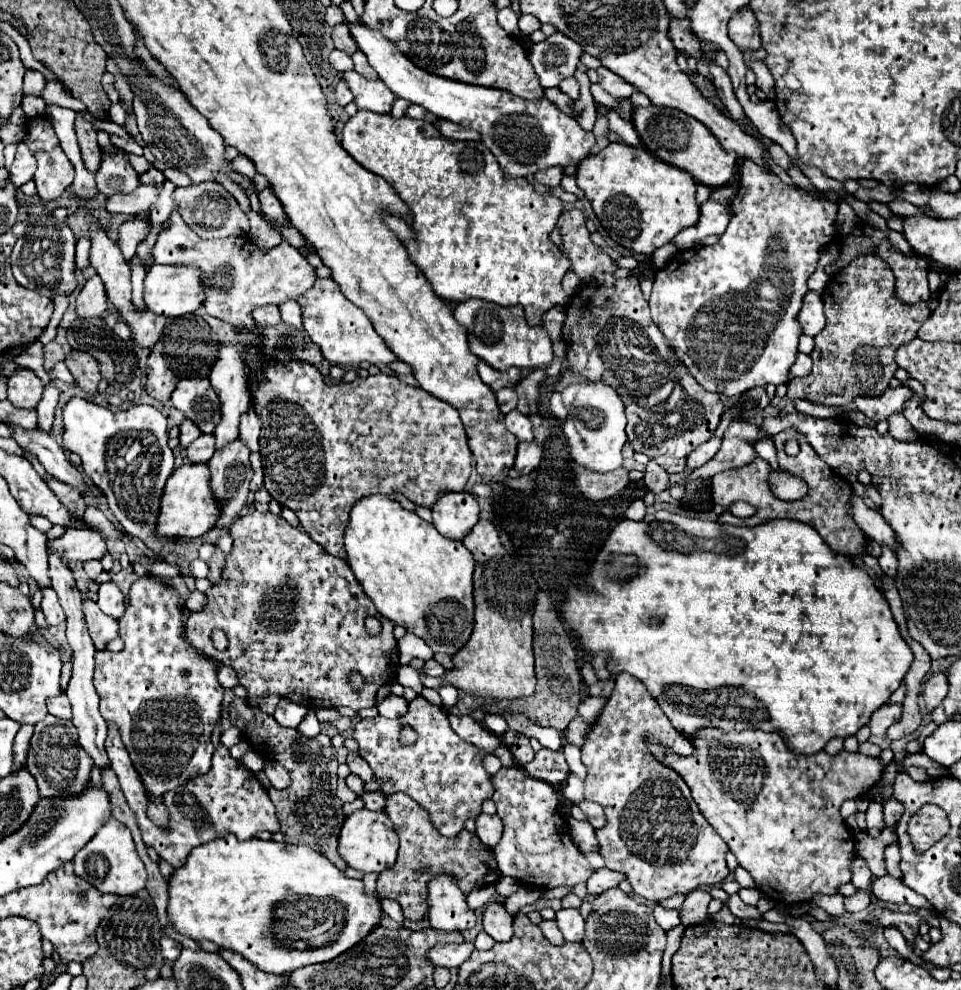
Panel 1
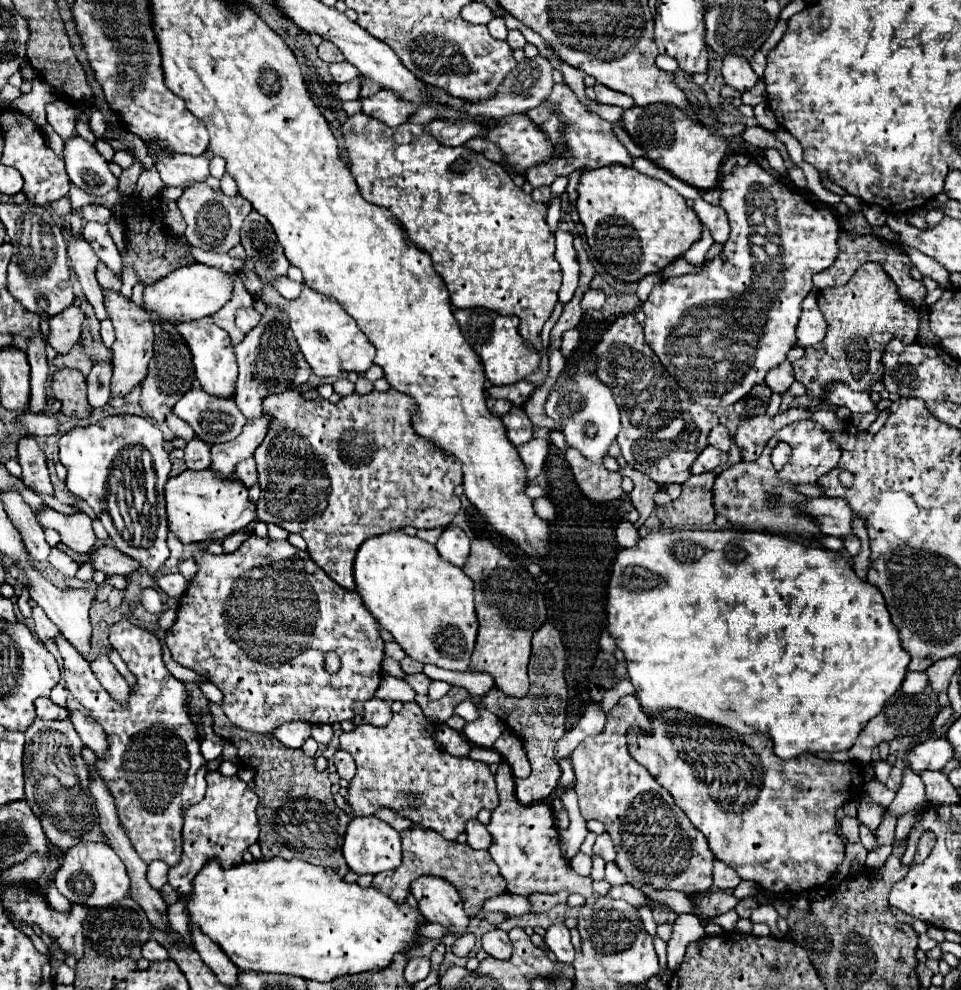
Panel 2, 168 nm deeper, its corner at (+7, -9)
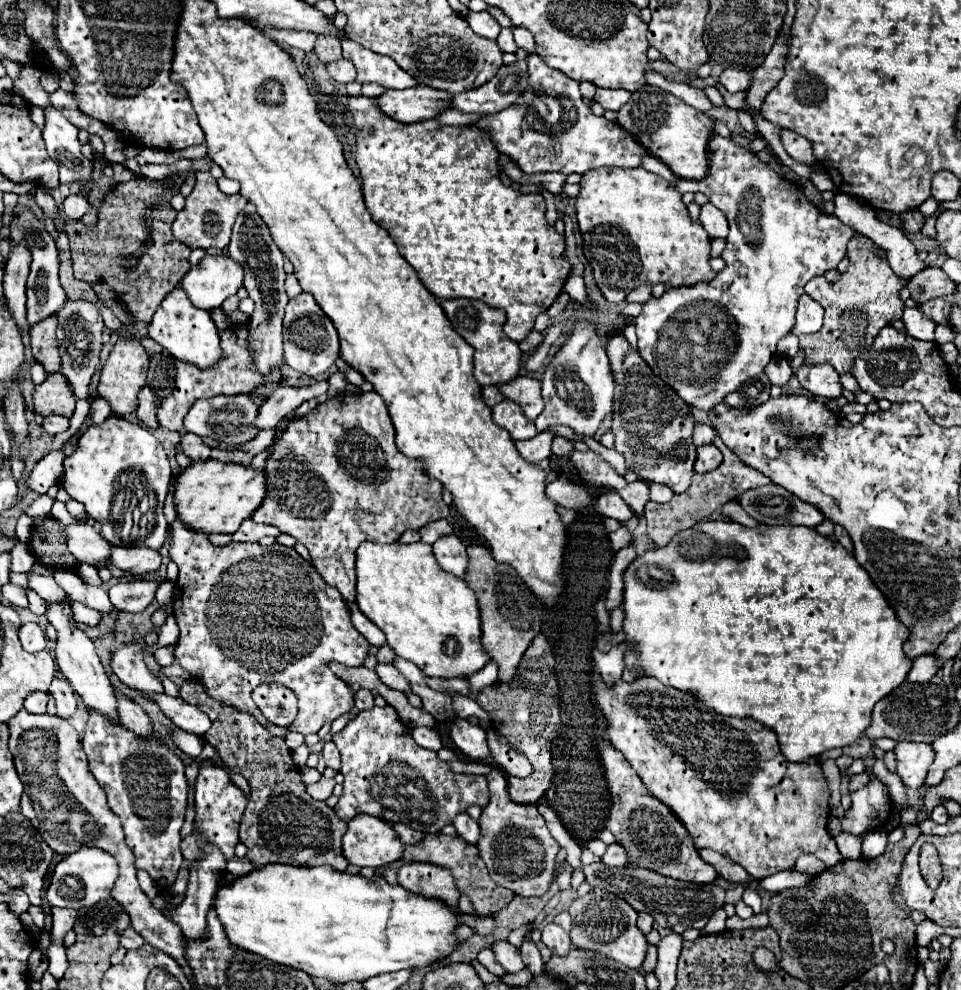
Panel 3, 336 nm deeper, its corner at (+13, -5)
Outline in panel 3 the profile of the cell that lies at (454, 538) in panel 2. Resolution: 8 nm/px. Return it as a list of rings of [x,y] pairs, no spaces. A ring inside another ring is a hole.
[[[454,534],[442,536],[440,540],[436,540],[432,544],[434,548],[434,556],[438,560],[438,564],[442,566],[442,570],[452,572],[454,576],[462,578],[468,566],[468,556],[466,556],[466,546],[462,544],[462,540]]]

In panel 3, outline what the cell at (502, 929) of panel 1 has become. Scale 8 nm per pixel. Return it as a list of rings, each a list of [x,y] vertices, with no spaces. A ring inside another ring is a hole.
[[[498,940],[498,942],[492,944],[490,950],[494,952],[498,964],[500,964],[506,972],[516,974],[516,972],[520,972],[520,970],[524,968],[524,962],[522,962],[522,958],[520,958],[520,950],[518,950],[516,946],[512,946],[510,942]]]

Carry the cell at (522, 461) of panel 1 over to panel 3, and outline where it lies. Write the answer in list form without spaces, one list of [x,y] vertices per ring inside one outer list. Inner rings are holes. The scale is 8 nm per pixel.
[[[538,432],[534,438],[530,440],[520,440],[516,442],[516,448],[520,452],[520,456],[532,464],[542,462],[544,458],[550,456],[550,442],[552,442],[554,434],[552,432]]]

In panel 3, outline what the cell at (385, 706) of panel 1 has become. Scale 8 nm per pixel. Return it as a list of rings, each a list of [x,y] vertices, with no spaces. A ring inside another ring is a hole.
[[[360,688],[356,694],[354,694],[354,704],[358,710],[368,710],[368,708],[374,708],[374,696],[370,690],[366,688]]]

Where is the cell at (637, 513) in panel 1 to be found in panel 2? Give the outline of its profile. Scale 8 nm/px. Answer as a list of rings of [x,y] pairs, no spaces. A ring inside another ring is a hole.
[[[622,522],[616,528],[616,540],[618,540],[620,548],[632,548],[638,542],[638,530],[630,522]]]

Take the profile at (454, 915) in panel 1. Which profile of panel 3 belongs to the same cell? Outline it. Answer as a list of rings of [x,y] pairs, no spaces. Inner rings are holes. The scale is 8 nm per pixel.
[[[410,862],[398,872],[398,884],[418,896],[442,900],[448,908],[458,908],[460,892],[454,886],[454,878],[446,868],[434,864]]]

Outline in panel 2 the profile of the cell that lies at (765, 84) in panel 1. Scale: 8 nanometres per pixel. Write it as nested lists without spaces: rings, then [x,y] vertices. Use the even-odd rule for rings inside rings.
[[[738,56],[724,58],[722,76],[724,76],[724,82],[734,90],[738,90],[740,94],[748,92],[758,82],[758,76],[754,74],[752,66],[746,64],[746,60],[738,60]]]

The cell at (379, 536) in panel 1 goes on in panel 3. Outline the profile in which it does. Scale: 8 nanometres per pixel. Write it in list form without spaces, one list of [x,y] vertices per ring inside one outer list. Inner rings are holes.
[[[364,542],[356,550],[356,604],[384,634],[388,646],[428,676],[456,678],[480,670],[490,658],[480,644],[476,594],[464,580],[444,572],[424,542]]]

